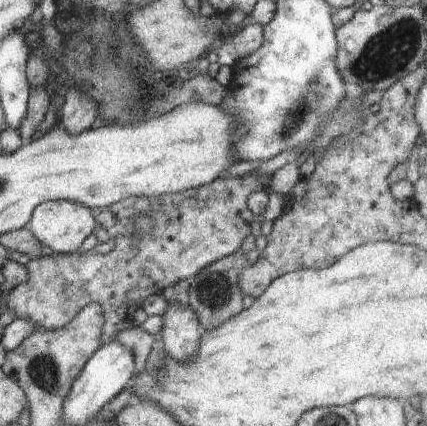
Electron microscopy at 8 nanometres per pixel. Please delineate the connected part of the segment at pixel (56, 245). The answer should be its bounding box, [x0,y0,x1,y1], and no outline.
[26,200,97,254]

